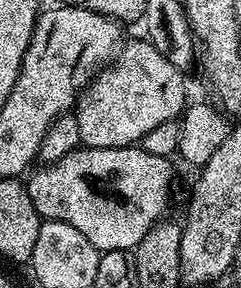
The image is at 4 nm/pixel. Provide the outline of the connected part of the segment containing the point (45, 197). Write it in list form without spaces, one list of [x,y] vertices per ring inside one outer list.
[[[82,145],[76,151],[67,153],[67,157],[63,157],[58,163],[38,166],[38,171],[33,176],[31,176],[32,174],[28,176],[27,186],[31,201],[42,220],[63,221],[67,225],[73,226],[74,229],[79,229],[79,233],[83,233],[83,237],[87,237],[87,241],[91,241],[91,245],[95,245],[95,249],[102,253],[107,251],[132,252],[139,245],[139,241],[143,241],[143,237],[147,237],[149,230],[166,218],[165,210],[169,207],[169,190],[173,187],[173,167],[171,164],[169,159],[155,157],[155,153],[147,153],[140,145],[131,147],[86,147]]]

